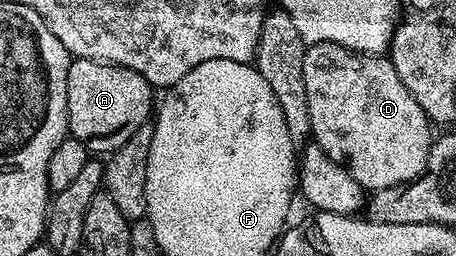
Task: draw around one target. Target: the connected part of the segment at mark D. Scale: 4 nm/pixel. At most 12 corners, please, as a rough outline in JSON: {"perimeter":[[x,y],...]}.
{"perimeter":[[307,46],[313,141],[367,192],[426,169],[389,57]]}

